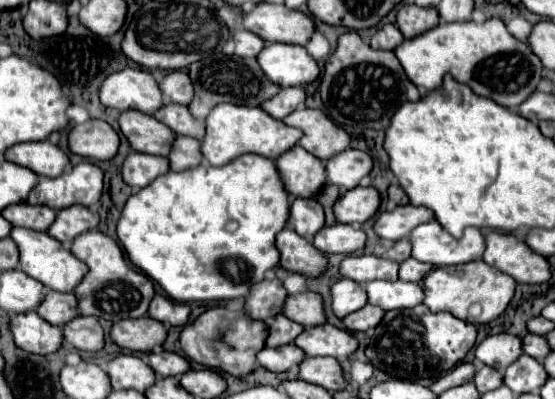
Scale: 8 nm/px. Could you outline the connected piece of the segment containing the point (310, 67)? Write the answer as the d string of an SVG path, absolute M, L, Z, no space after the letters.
M266 42L256 60L264 74L280 88L308 84L320 74L316 60L306 52L304 46L296 44Z

